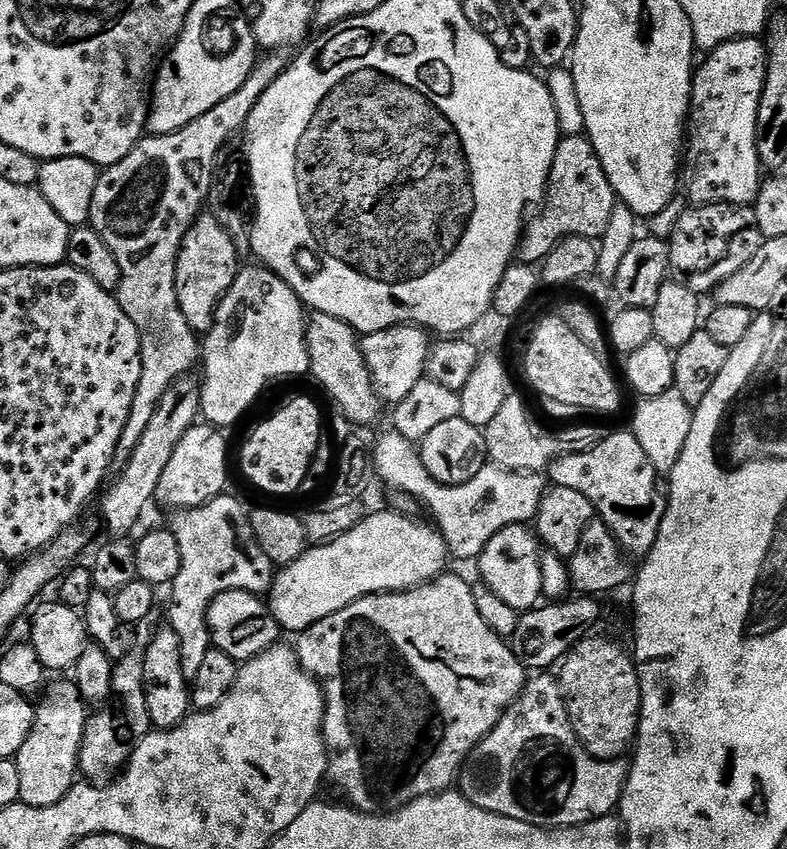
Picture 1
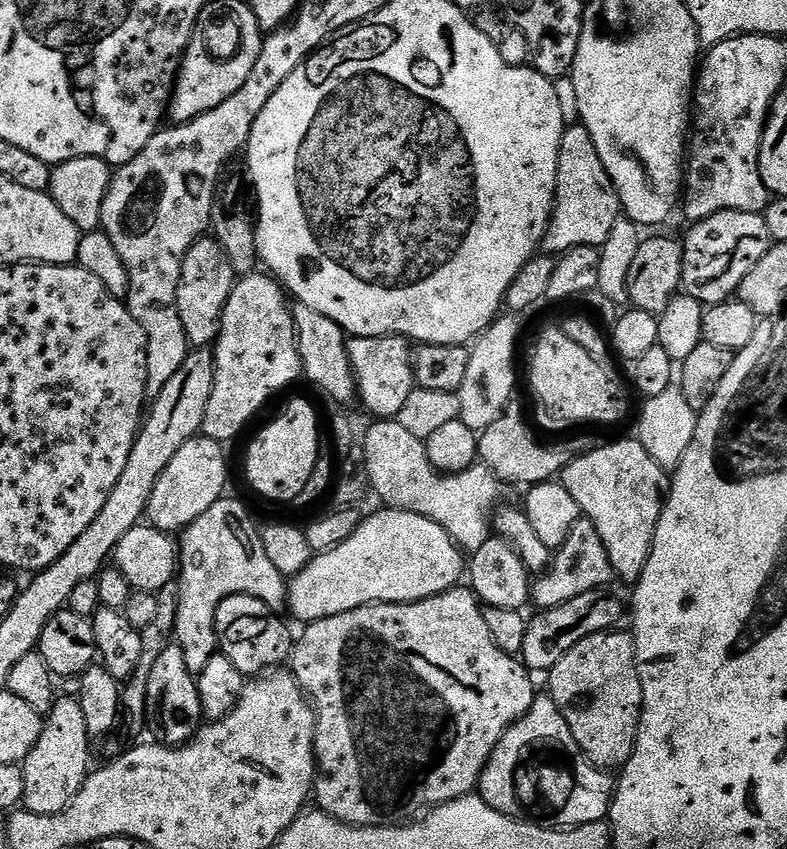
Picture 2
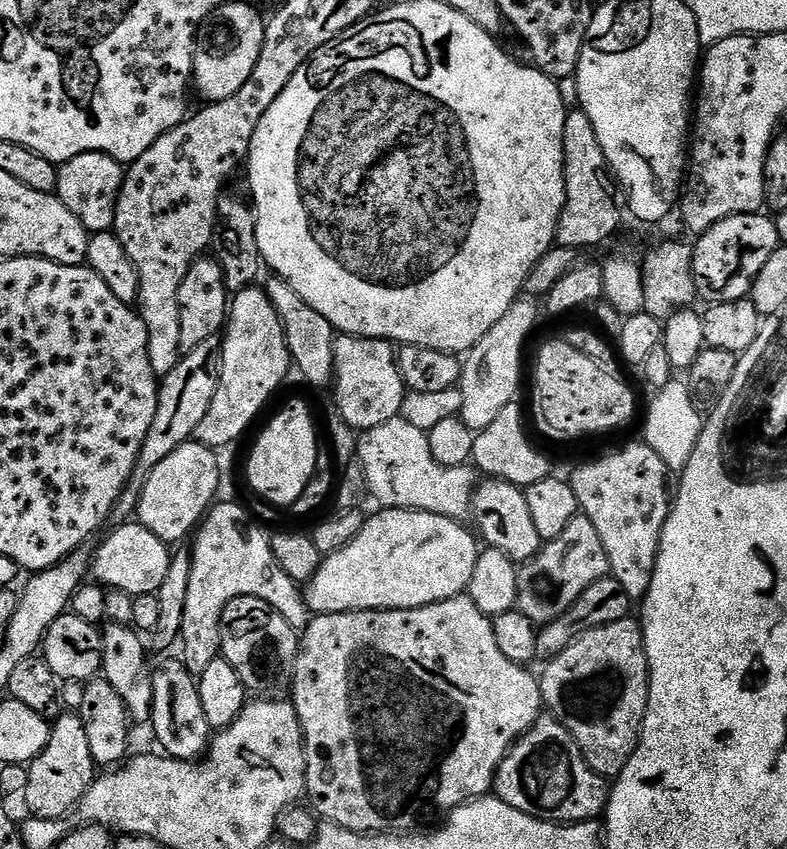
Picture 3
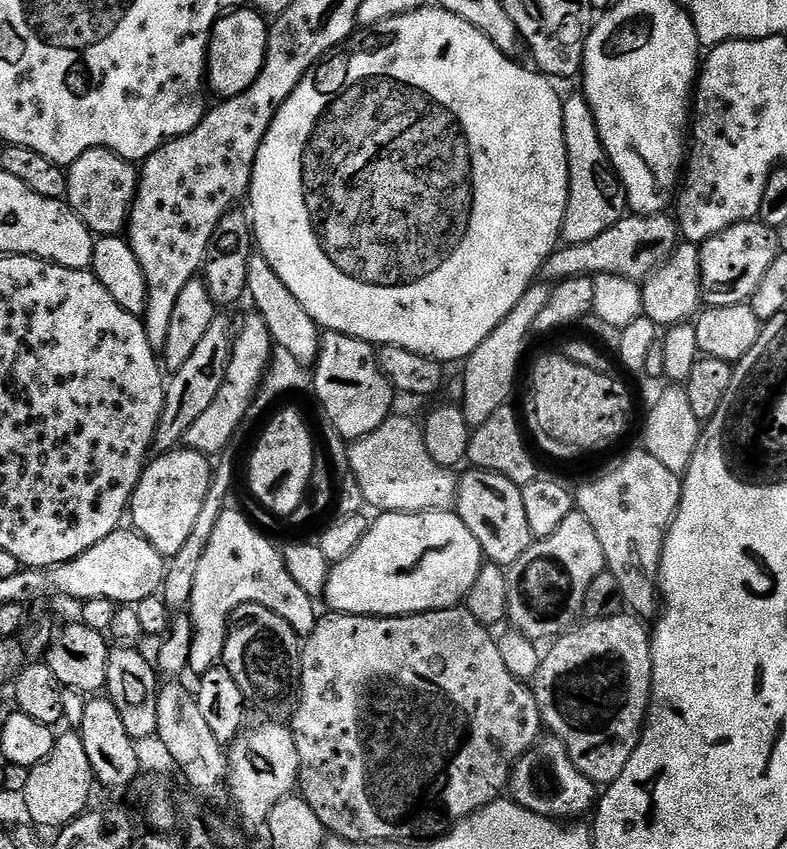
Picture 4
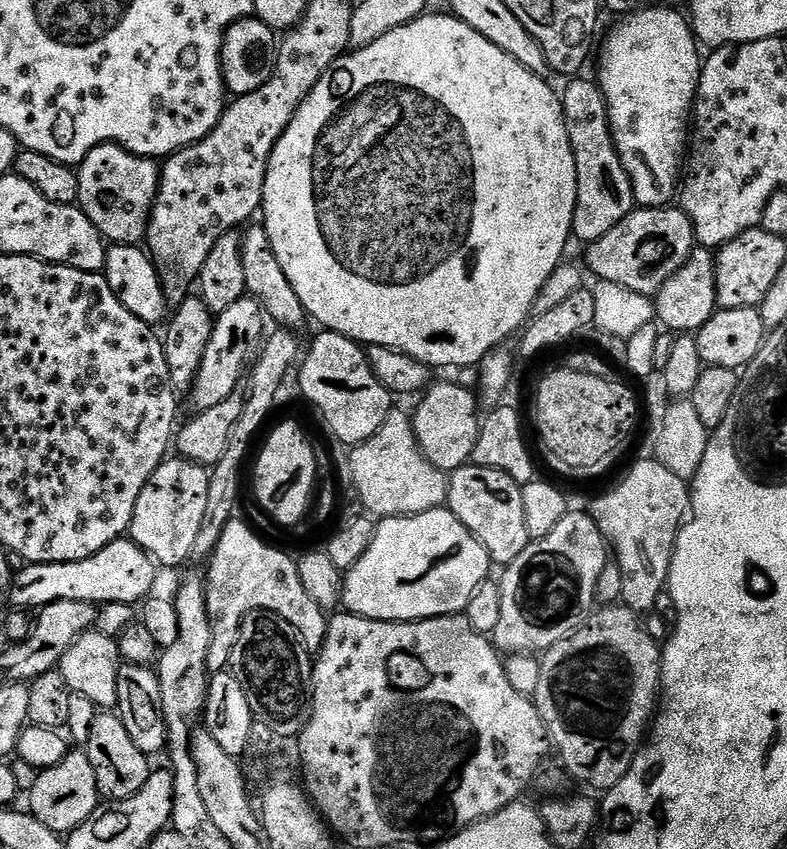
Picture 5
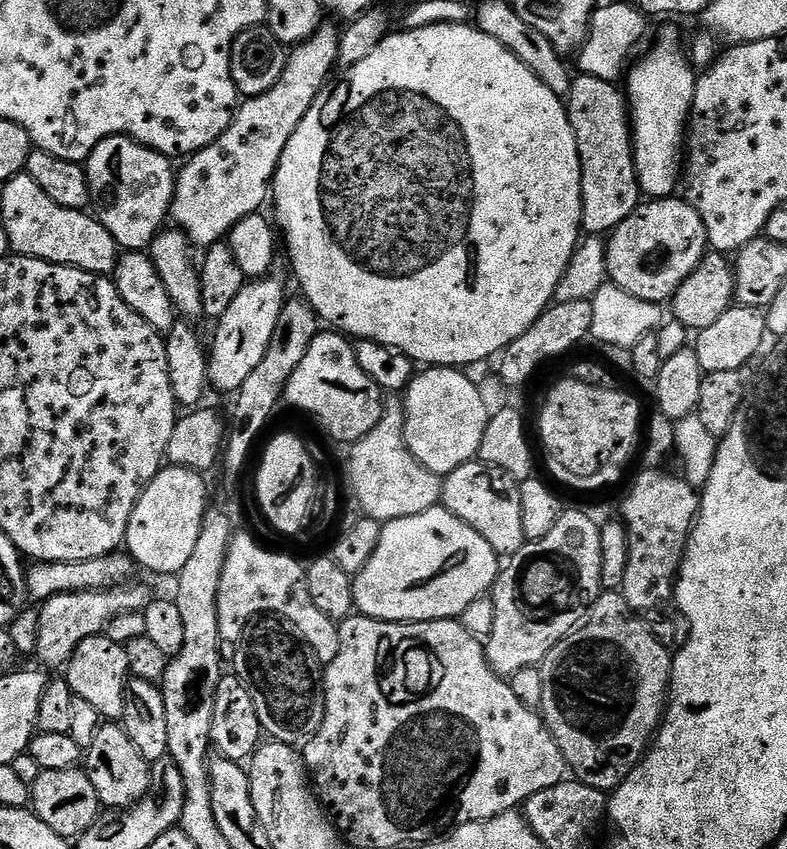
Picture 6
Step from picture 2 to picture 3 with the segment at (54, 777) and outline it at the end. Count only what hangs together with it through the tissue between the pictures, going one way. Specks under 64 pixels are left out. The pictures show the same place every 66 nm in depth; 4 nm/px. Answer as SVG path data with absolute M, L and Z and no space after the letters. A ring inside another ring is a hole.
M72 710L51 721L52 733L46 742L46 750L38 754L38 758L27 765L28 781L22 797L22 803L31 815L38 818L54 818L63 820L68 811L79 805L88 787L98 775L96 759L90 754L90 742L86 739L86 726L82 726L82 718Z

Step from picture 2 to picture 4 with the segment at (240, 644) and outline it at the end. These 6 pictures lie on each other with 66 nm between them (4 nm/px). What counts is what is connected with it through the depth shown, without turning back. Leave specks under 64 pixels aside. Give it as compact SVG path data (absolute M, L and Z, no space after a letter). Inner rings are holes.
M247 604L242 606L232 617L232 622L228 626L228 637L224 647L223 667L234 674L234 682L238 682L238 690L242 690L245 701L256 708L261 708L268 718L288 718L293 715L298 704L298 697L302 692L302 677L304 667L300 661L302 651L301 637L296 635L296 631L274 610L266 610L266 606L257 604Z

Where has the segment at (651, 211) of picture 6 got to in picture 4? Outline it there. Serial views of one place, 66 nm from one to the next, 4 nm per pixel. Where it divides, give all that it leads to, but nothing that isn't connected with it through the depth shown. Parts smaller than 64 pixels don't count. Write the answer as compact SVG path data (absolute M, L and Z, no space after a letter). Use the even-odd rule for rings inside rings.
M625 215L606 234L581 244L557 247L551 258L540 269L539 279L555 286L572 276L597 277L602 274L618 274L627 280L643 282L653 276L675 253L682 235L671 215L658 216Z

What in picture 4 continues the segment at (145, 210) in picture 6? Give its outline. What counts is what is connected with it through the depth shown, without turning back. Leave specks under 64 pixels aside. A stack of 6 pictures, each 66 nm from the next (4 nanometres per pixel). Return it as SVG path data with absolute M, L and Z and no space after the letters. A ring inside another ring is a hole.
M95 148L74 163L67 165L68 194L66 203L86 222L86 226L97 237L118 236L127 229L128 216L140 185L137 165L124 160L109 148Z

